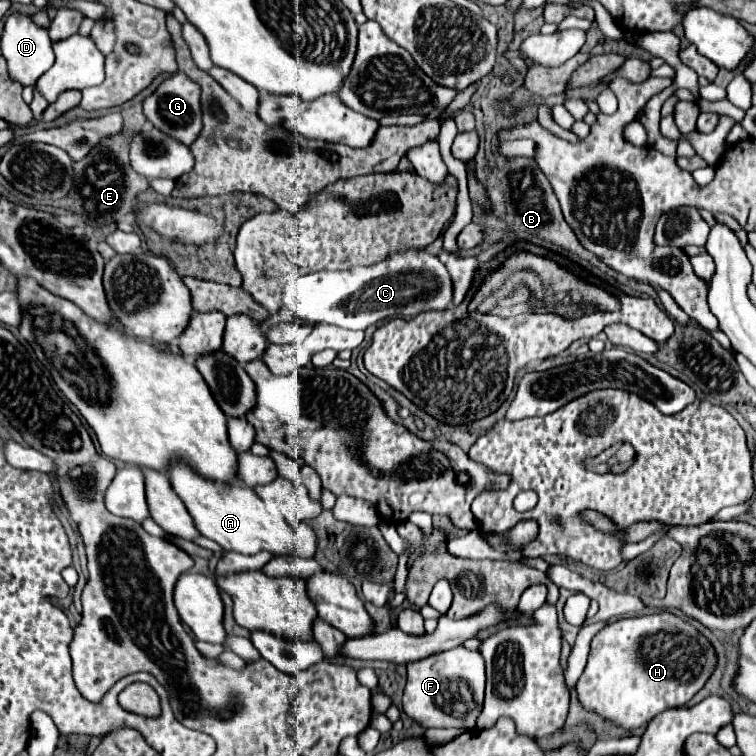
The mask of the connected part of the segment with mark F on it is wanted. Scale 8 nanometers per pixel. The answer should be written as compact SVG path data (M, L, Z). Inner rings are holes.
M457 647L451 651L425 657L425 661L413 661L407 665L407 685L403 693L403 711L425 729L429 727L453 727L475 729L481 715L485 693L485 663L479 651L467 651ZM461 683L471 691L471 701L463 701Z

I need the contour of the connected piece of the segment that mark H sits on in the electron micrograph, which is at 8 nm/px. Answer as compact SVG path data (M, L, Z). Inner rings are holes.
M669 611L627 617L609 623L591 639L589 661L581 679L577 681L577 693L585 709L593 709L599 715L631 731L635 727L649 723L657 713L669 707L683 707L687 701L691 701L693 695L705 687L715 667L717 667L715 647L685 617Z

